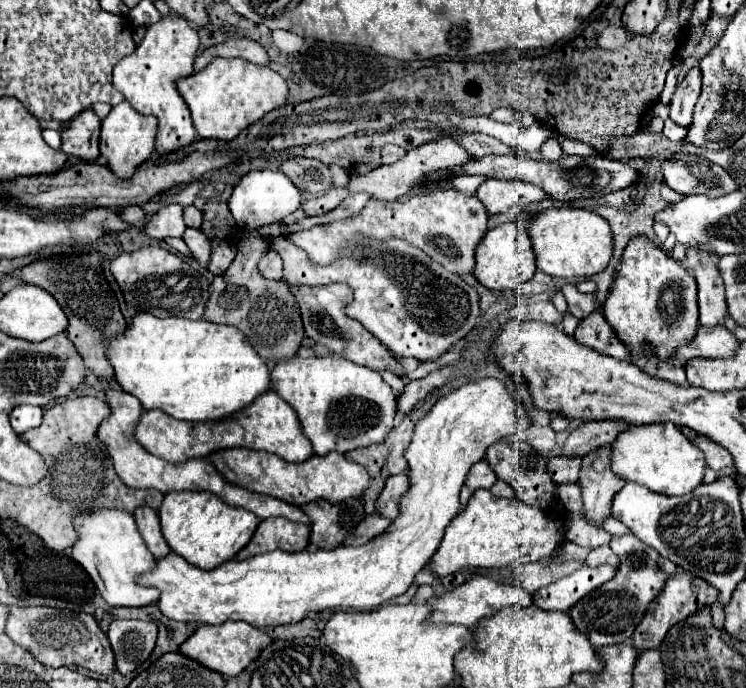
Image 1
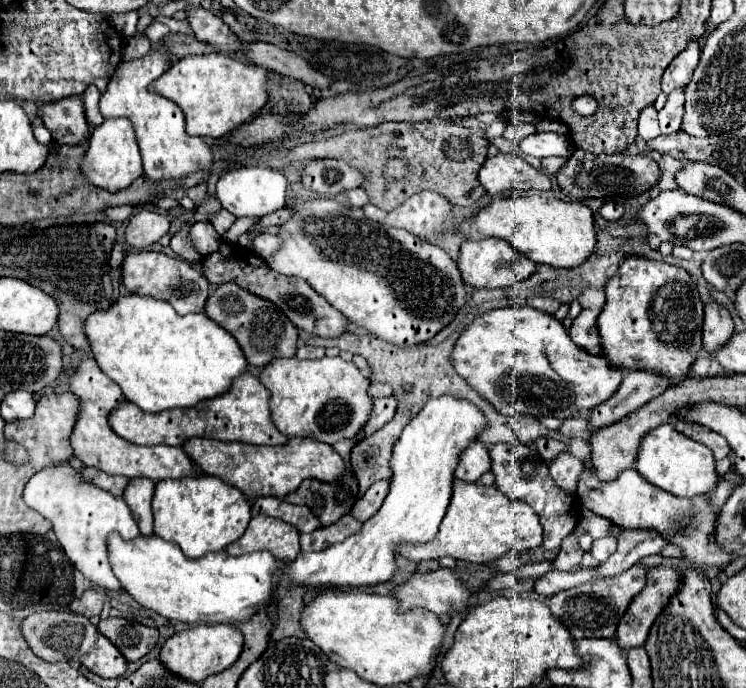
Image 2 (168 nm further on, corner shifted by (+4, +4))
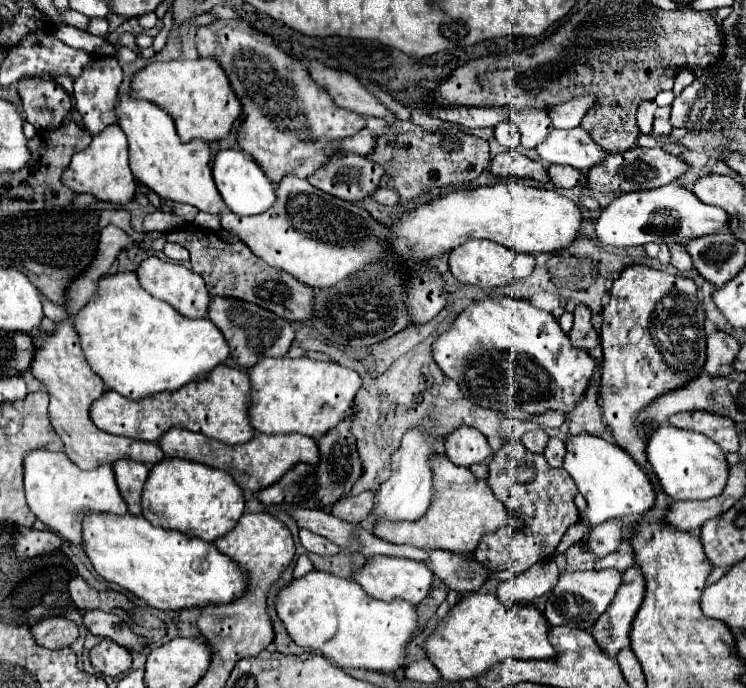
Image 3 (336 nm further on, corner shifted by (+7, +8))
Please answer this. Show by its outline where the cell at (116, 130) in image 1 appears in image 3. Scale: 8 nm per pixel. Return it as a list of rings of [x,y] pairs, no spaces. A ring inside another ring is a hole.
[[[110,124],[100,134],[92,136],[92,144],[72,156],[70,166],[62,174],[62,182],[78,194],[88,192],[104,202],[114,202],[114,204],[130,202],[136,194],[136,180],[130,170],[128,140],[122,128],[118,124]]]

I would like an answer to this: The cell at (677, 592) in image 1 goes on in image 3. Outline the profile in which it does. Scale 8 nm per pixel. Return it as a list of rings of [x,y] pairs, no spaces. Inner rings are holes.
[[[630,566],[622,576],[622,586],[616,592],[616,598],[594,624],[592,634],[608,656],[616,656],[622,648],[630,646],[628,634],[632,618],[636,618],[636,610],[640,610],[644,586],[646,582],[642,570],[638,566]]]

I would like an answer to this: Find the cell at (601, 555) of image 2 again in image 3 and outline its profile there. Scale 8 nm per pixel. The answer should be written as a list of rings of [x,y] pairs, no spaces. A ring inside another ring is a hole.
[[[604,522],[596,526],[588,536],[588,546],[590,552],[596,556],[596,560],[606,558],[620,546],[620,528],[614,522]]]

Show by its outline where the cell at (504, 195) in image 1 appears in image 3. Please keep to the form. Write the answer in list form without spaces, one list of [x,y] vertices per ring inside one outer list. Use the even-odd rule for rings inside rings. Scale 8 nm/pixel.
[[[506,150],[496,154],[490,162],[490,172],[502,178],[526,178],[526,180],[536,180],[542,184],[550,182],[544,164],[524,156],[518,150]]]

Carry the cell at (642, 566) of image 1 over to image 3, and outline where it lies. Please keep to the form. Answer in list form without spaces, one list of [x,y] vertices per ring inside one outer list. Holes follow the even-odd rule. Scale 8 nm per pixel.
[[[576,570],[576,572],[562,572],[558,584],[552,588],[546,600],[544,614],[552,626],[576,626],[580,630],[592,630],[596,618],[604,614],[604,610],[612,604],[616,590],[620,588],[620,570]]]

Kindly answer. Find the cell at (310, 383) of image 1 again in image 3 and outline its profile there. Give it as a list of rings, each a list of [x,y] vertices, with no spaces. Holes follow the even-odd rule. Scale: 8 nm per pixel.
[[[262,358],[248,370],[252,382],[252,408],[250,420],[258,432],[264,434],[290,434],[300,432],[314,440],[322,438],[328,430],[336,428],[354,404],[354,396],[362,386],[356,370],[336,362],[298,358]]]

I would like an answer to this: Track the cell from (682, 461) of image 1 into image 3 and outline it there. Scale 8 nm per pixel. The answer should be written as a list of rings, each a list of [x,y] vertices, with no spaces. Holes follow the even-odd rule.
[[[670,424],[656,428],[646,444],[646,458],[662,490],[674,500],[708,500],[718,496],[728,478],[726,454],[708,436]]]

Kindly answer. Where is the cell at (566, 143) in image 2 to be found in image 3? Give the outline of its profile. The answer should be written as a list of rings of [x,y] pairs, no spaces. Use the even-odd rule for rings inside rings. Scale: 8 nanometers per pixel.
[[[584,128],[552,130],[550,136],[536,146],[536,154],[544,164],[566,164],[586,170],[606,158],[606,152],[592,142]]]

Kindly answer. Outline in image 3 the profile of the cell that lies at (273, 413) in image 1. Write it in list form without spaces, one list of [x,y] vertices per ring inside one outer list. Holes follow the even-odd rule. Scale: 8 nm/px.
[[[220,364],[204,380],[190,382],[188,386],[176,392],[154,394],[140,402],[128,400],[116,394],[114,390],[106,390],[92,404],[90,418],[100,430],[108,434],[136,438],[136,440],[158,442],[162,434],[178,426],[178,428],[206,434],[226,444],[242,444],[242,442],[248,442],[256,434],[250,422],[250,414],[248,414],[250,412],[250,390],[252,386],[250,386],[250,378],[246,370]]]

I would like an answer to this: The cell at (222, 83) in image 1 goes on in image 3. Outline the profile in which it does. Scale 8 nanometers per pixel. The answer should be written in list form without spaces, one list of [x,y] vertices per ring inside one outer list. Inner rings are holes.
[[[214,58],[150,62],[132,76],[132,96],[162,106],[174,118],[182,142],[190,142],[194,138],[206,142],[226,138],[232,124],[242,116],[240,98],[236,98],[224,68]]]

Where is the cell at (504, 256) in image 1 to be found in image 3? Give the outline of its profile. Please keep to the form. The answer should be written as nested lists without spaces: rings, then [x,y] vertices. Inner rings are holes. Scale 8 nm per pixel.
[[[468,240],[454,248],[450,252],[450,272],[452,276],[462,282],[462,284],[472,284],[480,288],[496,288],[496,286],[506,286],[514,280],[526,278],[534,270],[534,256],[514,252],[506,246],[500,246],[492,240]]]

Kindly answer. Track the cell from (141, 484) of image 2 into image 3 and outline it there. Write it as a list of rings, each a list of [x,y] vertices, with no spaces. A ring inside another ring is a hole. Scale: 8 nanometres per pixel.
[[[120,460],[112,466],[114,466],[120,494],[128,504],[128,512],[132,516],[140,516],[142,514],[142,504],[140,504],[142,490],[144,490],[150,470],[146,466],[142,466],[140,462],[128,462],[128,460]]]

